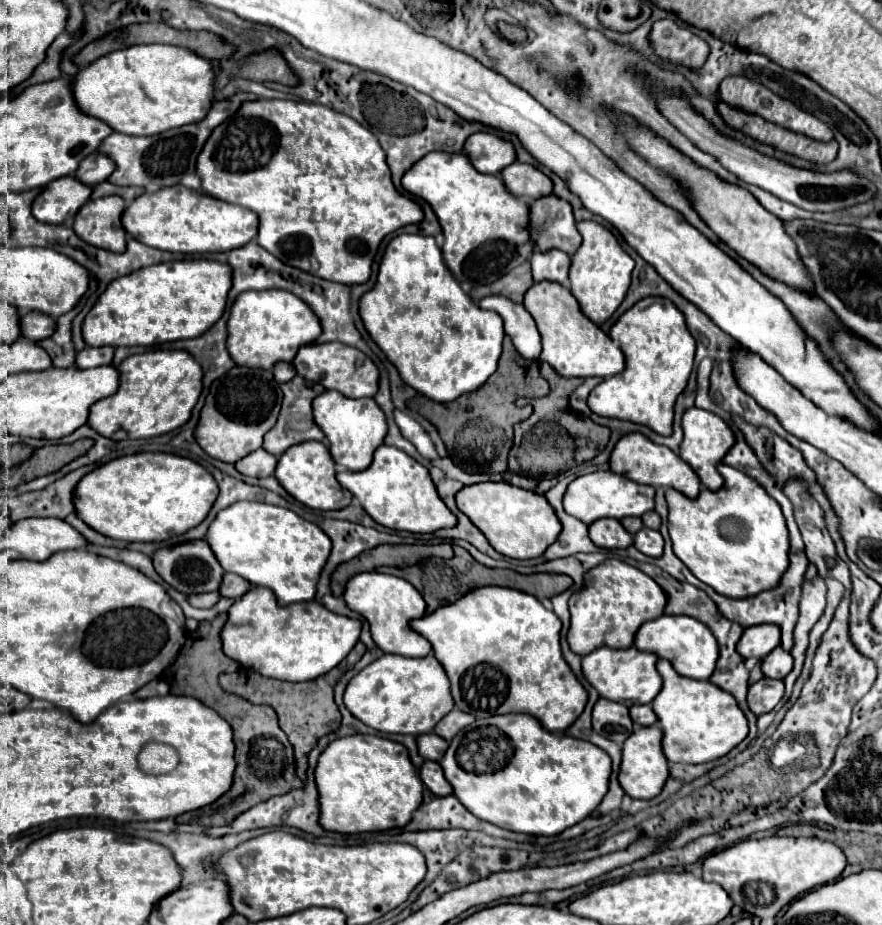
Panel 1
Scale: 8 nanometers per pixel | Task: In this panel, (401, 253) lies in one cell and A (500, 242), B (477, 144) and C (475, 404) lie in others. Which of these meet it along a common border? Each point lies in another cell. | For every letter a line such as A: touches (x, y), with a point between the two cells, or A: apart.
A: touches (448, 266)
B: apart
C: touches (464, 393)

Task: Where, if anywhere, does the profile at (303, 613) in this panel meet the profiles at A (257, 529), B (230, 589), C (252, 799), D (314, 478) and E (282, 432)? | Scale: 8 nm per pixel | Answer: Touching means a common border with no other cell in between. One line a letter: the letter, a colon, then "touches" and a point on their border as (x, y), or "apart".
A: touches (276, 597)
B: touches (244, 594)
C: touches (221, 644)
D: apart
E: apart

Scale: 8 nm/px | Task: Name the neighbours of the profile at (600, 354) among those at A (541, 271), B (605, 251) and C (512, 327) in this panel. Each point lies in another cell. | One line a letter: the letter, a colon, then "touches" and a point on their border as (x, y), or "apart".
A: touches (552, 280)
B: touches (580, 308)
C: touches (536, 326)

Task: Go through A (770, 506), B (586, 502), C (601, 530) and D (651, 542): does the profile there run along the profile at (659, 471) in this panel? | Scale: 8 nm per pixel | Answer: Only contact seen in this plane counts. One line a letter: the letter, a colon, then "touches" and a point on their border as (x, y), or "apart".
A: touches (683, 492)
B: touches (631, 478)
C: apart
D: apart

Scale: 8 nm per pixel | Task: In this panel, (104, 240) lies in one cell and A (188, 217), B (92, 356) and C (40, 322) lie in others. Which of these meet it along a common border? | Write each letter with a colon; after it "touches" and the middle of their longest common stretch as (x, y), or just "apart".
A: touches (122, 223)
B: apart
C: apart

